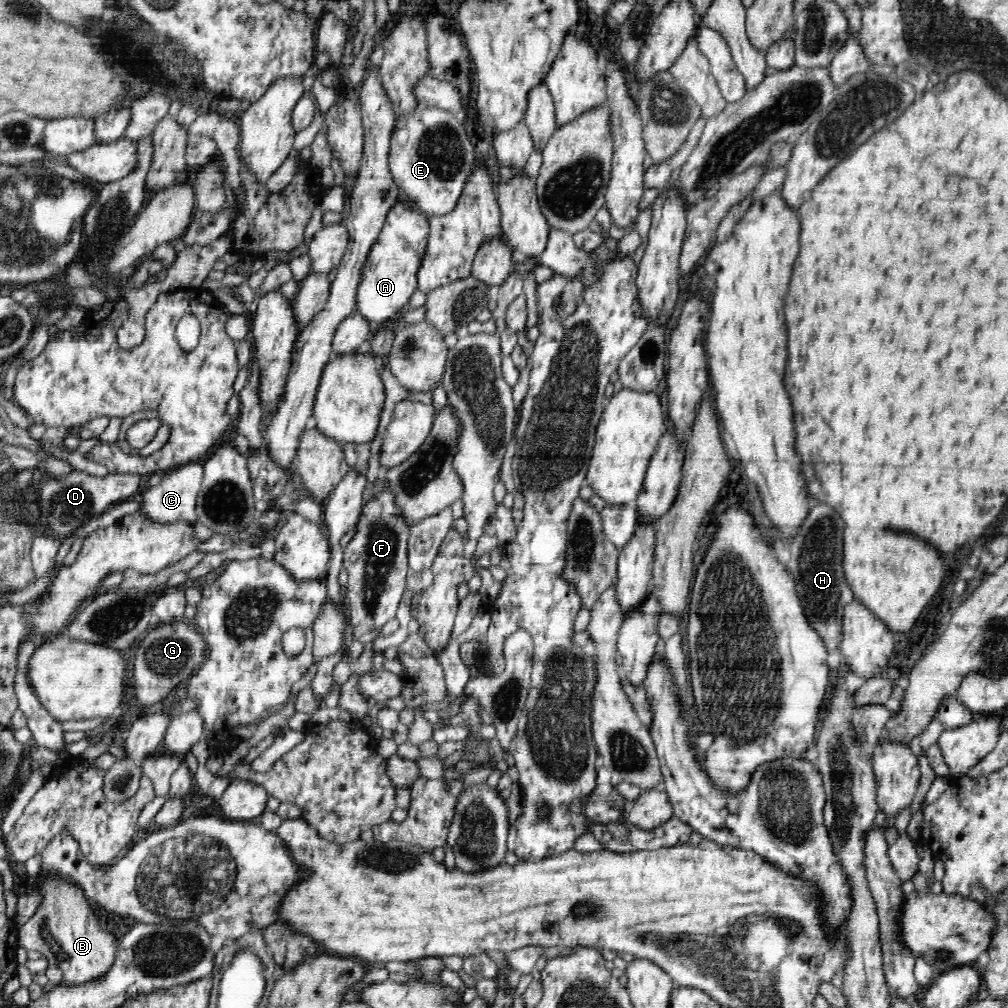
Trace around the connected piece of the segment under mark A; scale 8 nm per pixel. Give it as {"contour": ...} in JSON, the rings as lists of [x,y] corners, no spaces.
{"contour":[[[401,201],[392,205],[378,238],[363,262],[358,288],[355,289],[355,312],[368,324],[386,323],[407,309],[410,296],[418,289],[417,272],[425,256],[428,238],[429,219],[426,215]]]}

